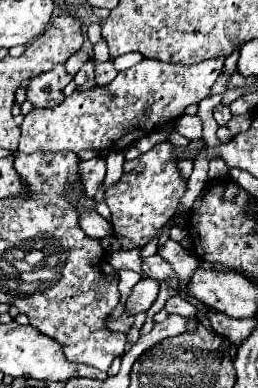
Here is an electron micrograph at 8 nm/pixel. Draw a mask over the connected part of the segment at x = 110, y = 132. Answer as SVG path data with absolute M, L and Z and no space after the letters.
M142 59L138 65L120 71L116 79L106 85L106 87L92 87L86 91L74 91L70 97L66 97L60 105L50 107L50 109L32 109L28 115L24 115L24 123L20 125L21 135L19 139L18 151L31 153L44 153L44 151L84 151L84 149L94 149L94 151L104 151L104 149L114 149L120 151L128 145L132 145L136 139L148 135L160 121L176 119L184 113L184 109L192 103L202 101L204 97L210 95L210 87L218 79L220 71L224 67L224 59L208 59L204 63L194 63L194 65L184 65L184 63L160 63L158 59Z

